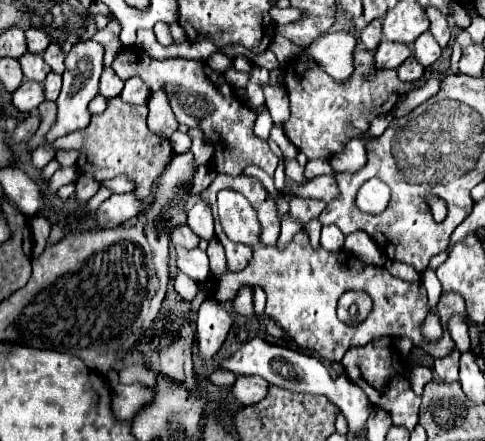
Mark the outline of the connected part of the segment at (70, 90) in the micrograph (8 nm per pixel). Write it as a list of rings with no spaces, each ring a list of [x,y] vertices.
[[[88,40],[88,42],[78,42],[72,46],[72,50],[66,54],[66,72],[64,72],[64,86],[62,86],[62,92],[56,100],[58,104],[58,120],[54,122],[54,126],[48,130],[46,134],[46,144],[42,144],[40,148],[34,148],[30,152],[32,156],[32,166],[42,170],[50,160],[54,160],[56,156],[56,148],[52,146],[52,142],[62,136],[62,134],[70,134],[70,132],[76,132],[76,130],[84,130],[88,124],[90,124],[90,110],[88,110],[88,104],[90,100],[98,94],[98,80],[100,80],[100,74],[102,74],[102,56],[104,56],[104,48],[94,42],[94,40]]]

